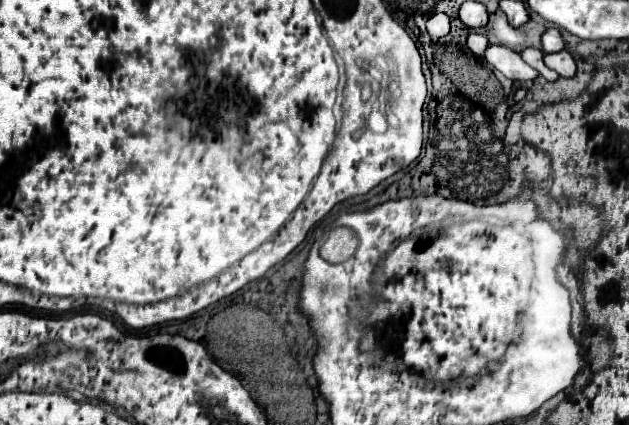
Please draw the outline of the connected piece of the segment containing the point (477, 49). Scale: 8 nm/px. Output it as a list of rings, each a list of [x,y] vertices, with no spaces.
[[[470,33],[470,35],[468,35],[468,47],[470,47],[470,51],[472,51],[476,57],[482,57],[488,45],[490,45],[490,43],[488,43],[488,39],[486,39],[484,35],[480,35],[480,33]]]

